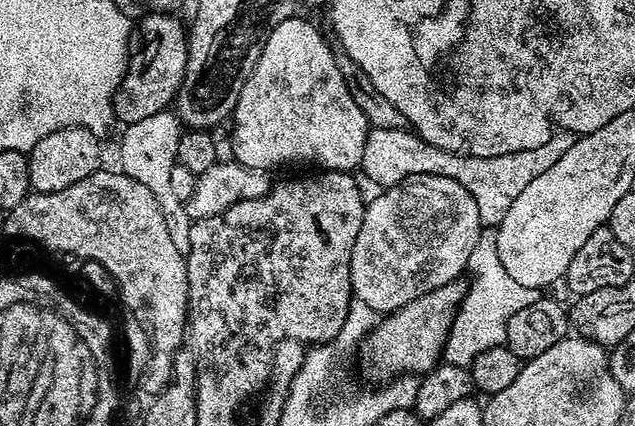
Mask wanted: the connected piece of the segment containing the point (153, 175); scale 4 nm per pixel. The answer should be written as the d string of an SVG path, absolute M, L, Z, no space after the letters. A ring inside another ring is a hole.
M171 109L135 121L134 124L123 129L124 134L120 140L118 152L120 156L118 166L121 173L145 185L153 193L162 208L163 219L166 222L166 228L169 229L170 240L173 241L174 248L186 254L189 250L190 228L193 221L185 210L183 199L180 199L171 187L171 173L178 164L176 161L177 142L183 131L184 126L179 115Z

